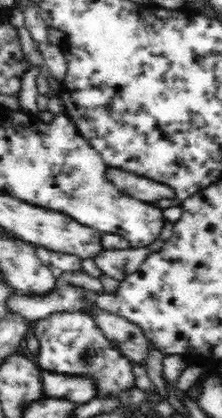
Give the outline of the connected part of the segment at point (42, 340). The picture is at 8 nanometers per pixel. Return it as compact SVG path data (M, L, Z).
M61 311L32 321L32 332L39 340L35 362L46 371L68 373L69 376L88 378L99 400L118 398L121 390L136 386L133 362L120 351L96 323L93 315L85 311Z

